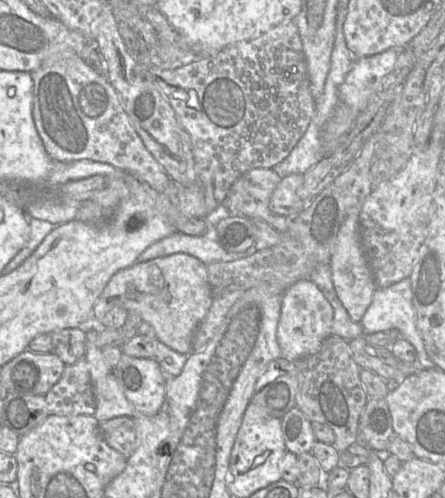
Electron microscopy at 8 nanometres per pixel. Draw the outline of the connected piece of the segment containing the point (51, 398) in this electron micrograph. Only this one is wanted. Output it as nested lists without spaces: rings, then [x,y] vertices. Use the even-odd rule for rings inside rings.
[[[85,357],[66,365],[57,383],[46,393],[50,414],[58,416],[94,415],[96,400],[89,363]]]

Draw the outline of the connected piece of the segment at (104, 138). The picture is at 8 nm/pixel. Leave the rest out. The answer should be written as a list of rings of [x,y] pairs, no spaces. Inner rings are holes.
[[[60,51],[47,58],[40,68],[30,72],[33,87],[33,119],[47,154],[59,162],[88,159],[122,170],[153,189],[164,192],[172,182],[163,167],[145,147],[125,112],[119,96],[107,76],[72,51]]]

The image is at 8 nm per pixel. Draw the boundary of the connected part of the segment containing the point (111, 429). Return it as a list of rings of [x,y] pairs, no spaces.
[[[119,416],[100,423],[99,432],[105,442],[128,459],[138,444],[138,431],[131,417]]]

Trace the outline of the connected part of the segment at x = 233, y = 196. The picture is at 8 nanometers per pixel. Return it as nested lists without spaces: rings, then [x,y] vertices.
[[[273,168],[252,169],[231,185],[222,204],[224,204],[231,215],[245,216],[250,219],[263,219],[283,234],[288,230],[293,217],[278,215],[269,206],[272,193],[281,180],[282,178]]]

